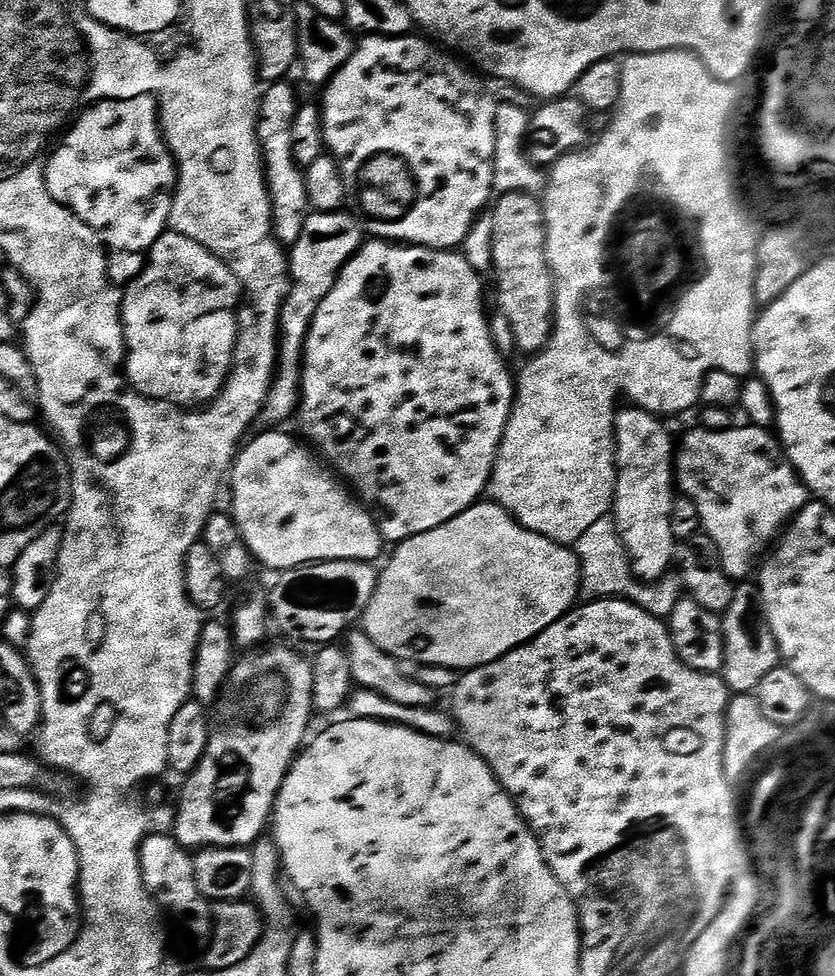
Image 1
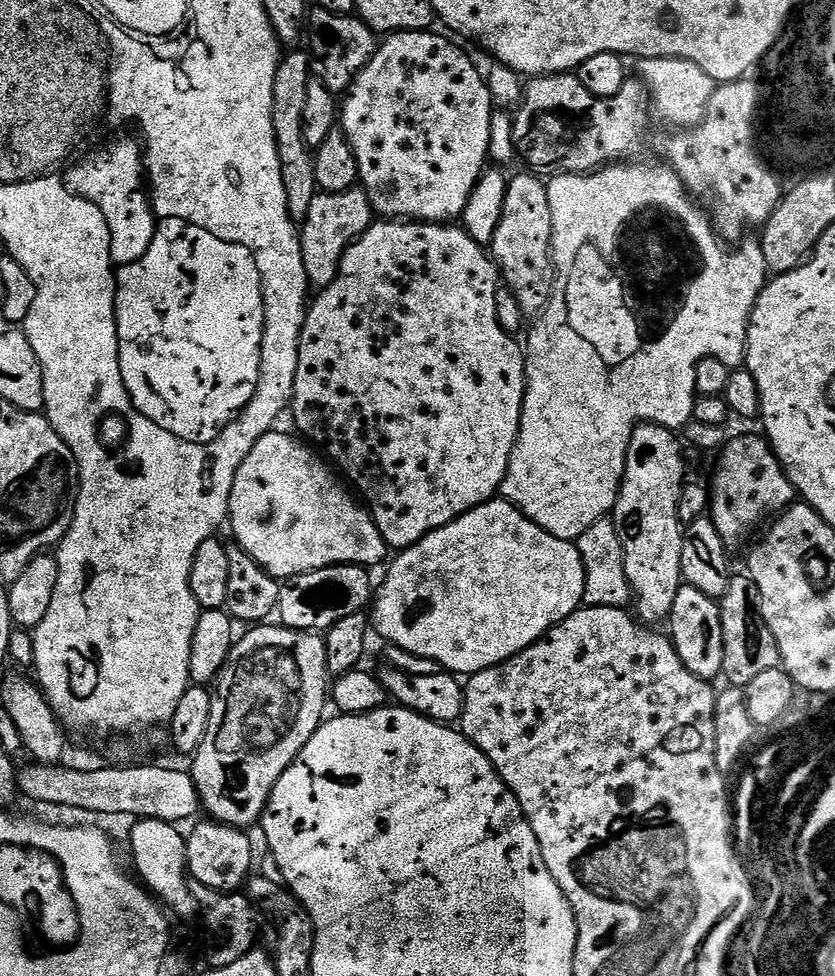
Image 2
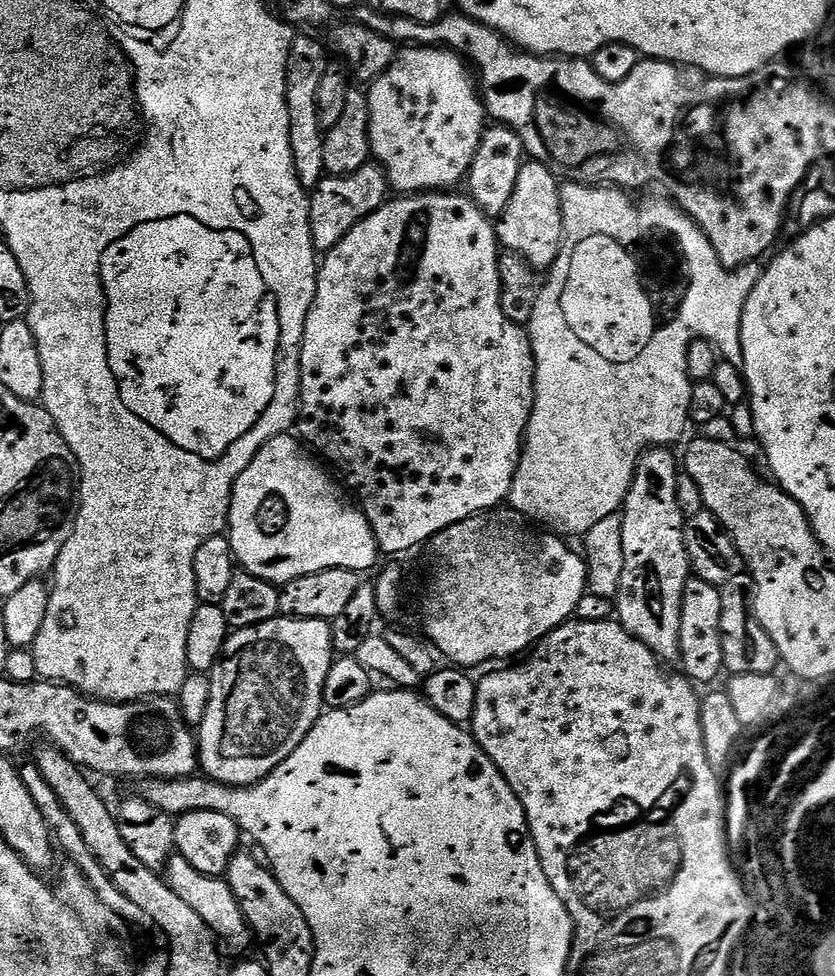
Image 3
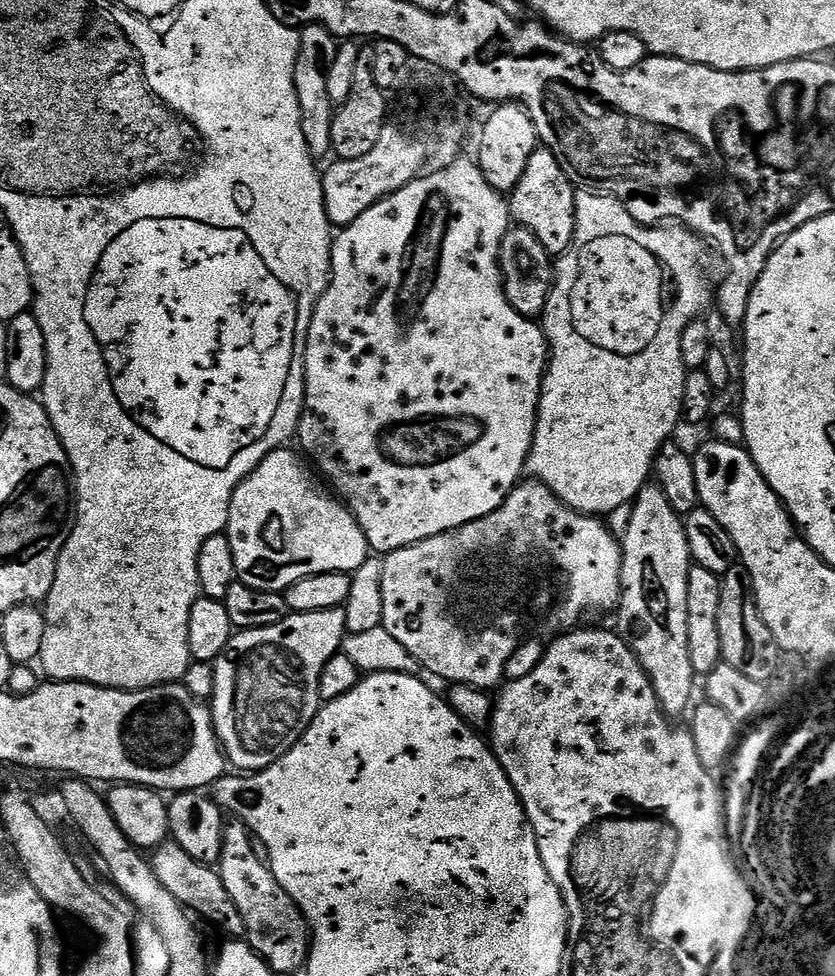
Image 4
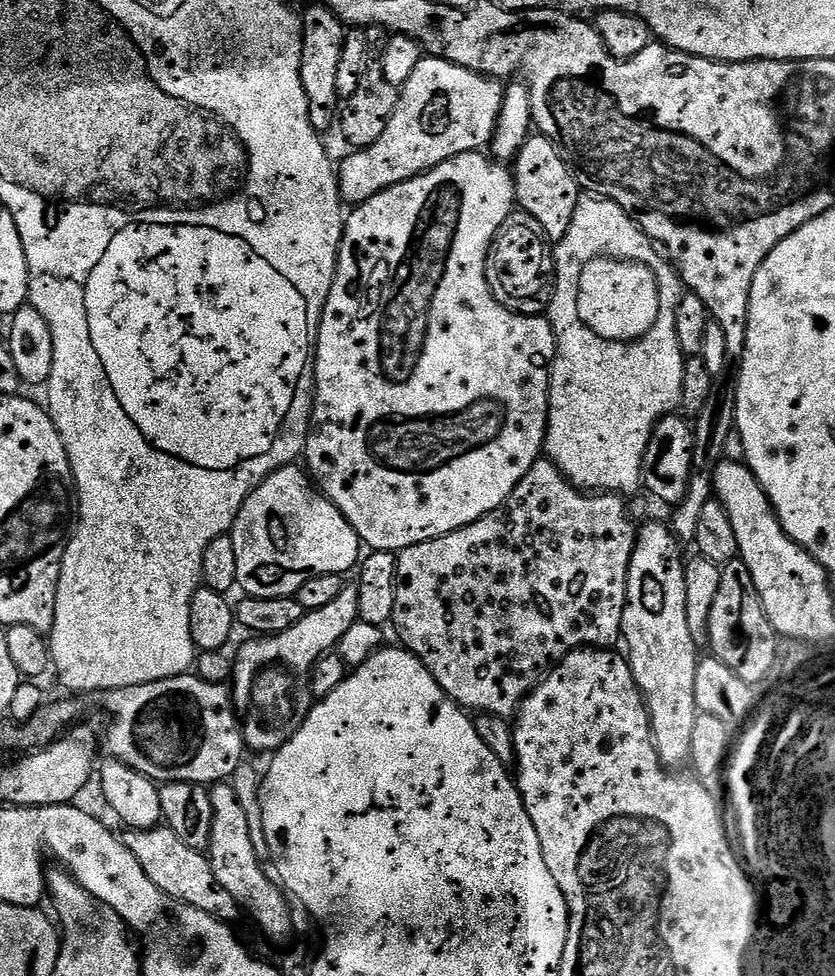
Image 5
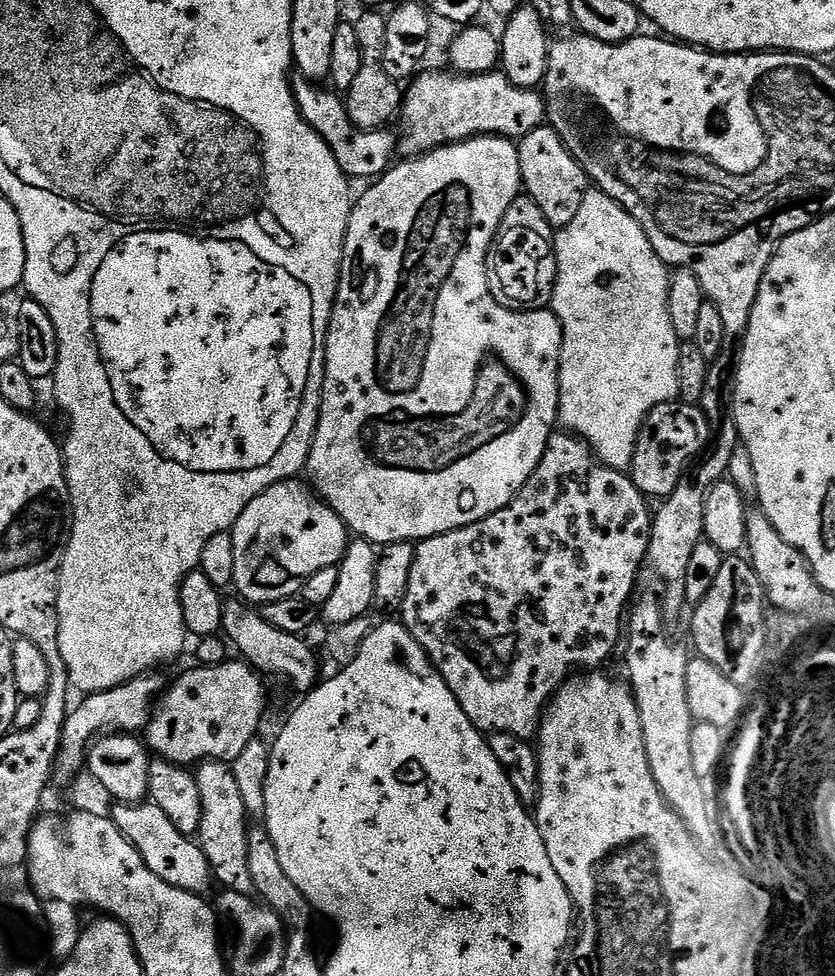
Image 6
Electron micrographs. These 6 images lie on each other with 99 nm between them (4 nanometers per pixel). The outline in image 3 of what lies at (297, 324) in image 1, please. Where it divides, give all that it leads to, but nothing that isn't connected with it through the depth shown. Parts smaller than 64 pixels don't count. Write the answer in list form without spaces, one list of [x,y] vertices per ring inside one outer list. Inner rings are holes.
[[[369,162],[349,176],[328,176],[311,193],[310,220],[314,234],[314,246],[317,253],[327,253],[328,249],[338,246],[346,234],[358,223],[374,214],[389,199],[390,185],[383,168],[375,162]]]

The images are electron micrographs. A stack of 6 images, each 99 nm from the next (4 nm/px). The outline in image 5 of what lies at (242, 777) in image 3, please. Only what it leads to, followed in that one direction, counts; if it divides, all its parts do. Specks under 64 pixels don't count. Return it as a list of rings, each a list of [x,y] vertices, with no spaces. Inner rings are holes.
[[[346,586],[334,602],[322,606],[313,612],[305,611],[304,617],[290,630],[282,630],[273,636],[248,638],[248,641],[237,650],[232,666],[230,691],[232,704],[236,708],[236,719],[240,722],[240,729],[244,735],[245,745],[256,752],[275,753],[290,737],[304,724],[304,719],[312,709],[314,697],[312,695],[312,671],[321,656],[327,656],[337,647],[348,630],[359,621],[358,590],[355,586]]]

